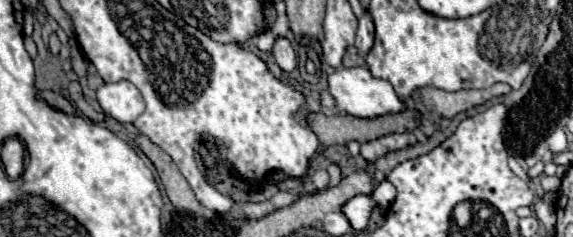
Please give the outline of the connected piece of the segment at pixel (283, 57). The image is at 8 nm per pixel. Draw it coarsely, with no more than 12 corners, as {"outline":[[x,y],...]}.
{"outline":[[276,37],[272,53],[284,71],[296,67],[296,51]]}

